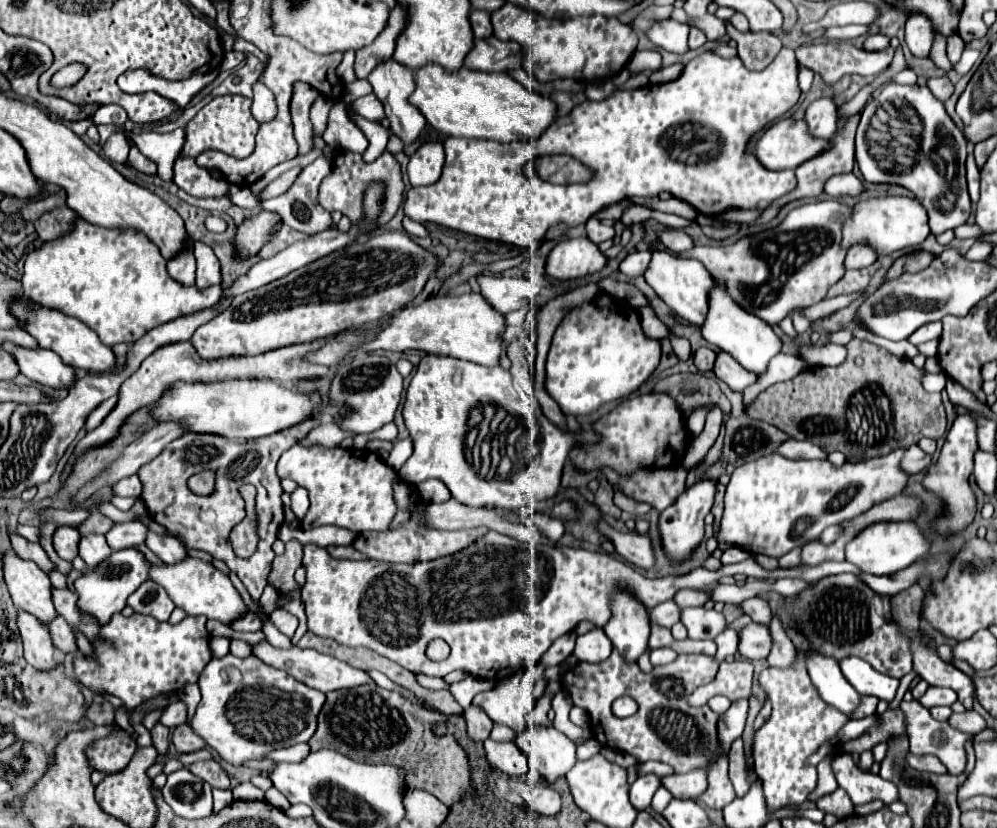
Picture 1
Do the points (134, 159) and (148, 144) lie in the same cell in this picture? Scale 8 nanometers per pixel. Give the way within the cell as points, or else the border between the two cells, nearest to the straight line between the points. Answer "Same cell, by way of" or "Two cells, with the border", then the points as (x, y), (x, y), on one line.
Two cells, with the border (132, 143), (136, 145), (136, 147), (138, 147), (138, 149), (142, 152), (142, 155), (148, 157), (150, 161), (153, 161), (157, 165), (157, 175)

